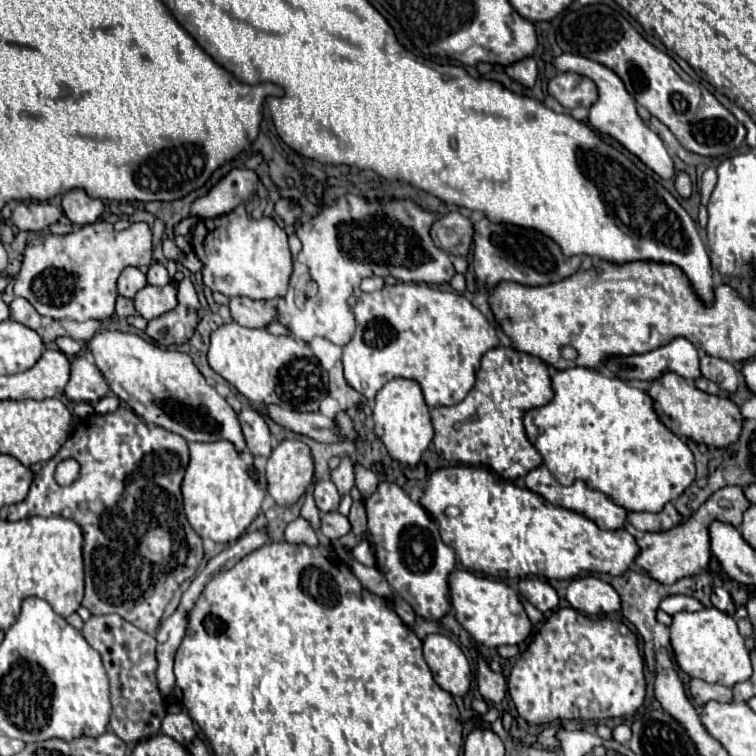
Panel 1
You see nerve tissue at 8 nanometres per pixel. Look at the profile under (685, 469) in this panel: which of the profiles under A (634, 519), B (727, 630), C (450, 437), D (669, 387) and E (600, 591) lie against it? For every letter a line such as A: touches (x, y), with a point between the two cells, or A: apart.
A: touches (651, 511)
B: apart
C: touches (542, 404)
D: touches (661, 420)
E: apart

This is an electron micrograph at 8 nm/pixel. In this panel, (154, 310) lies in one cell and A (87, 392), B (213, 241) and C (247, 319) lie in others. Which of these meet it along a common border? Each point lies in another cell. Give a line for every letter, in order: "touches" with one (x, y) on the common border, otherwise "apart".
A: apart
B: apart
C: apart

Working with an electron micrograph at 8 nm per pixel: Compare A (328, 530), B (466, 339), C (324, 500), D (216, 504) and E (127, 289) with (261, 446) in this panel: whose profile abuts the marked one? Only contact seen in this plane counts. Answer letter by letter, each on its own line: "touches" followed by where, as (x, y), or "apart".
A: apart
B: apart
C: apart
D: touches (250, 452)
E: apart

